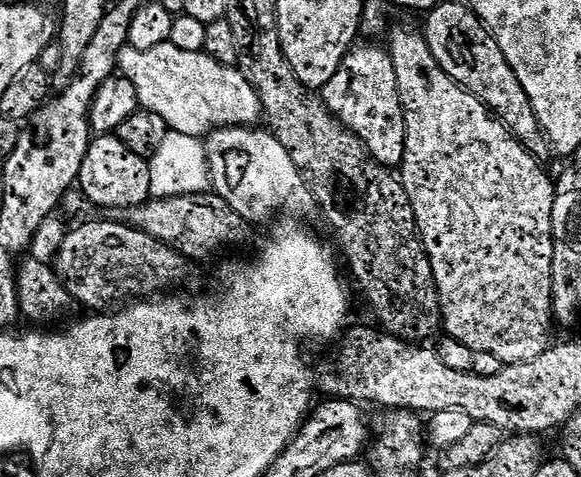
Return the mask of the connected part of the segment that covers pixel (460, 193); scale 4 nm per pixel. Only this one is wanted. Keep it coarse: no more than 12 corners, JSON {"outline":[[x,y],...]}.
{"outline":[[391,30],[445,334],[551,346],[555,184]]}

